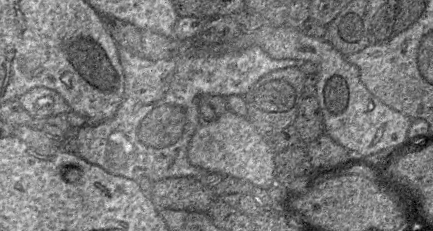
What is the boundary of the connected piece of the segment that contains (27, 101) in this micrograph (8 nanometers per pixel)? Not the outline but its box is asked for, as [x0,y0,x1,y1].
[17,87,71,118]

